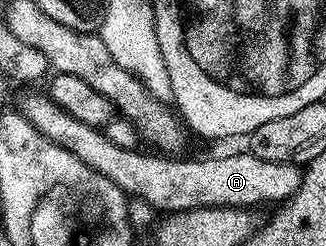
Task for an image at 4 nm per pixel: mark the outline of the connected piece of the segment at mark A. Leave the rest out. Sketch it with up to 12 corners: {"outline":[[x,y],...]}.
{"outline":[[45,93],[19,113],[161,213],[279,205],[295,163],[123,149]]}

